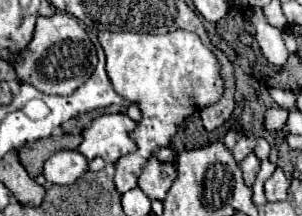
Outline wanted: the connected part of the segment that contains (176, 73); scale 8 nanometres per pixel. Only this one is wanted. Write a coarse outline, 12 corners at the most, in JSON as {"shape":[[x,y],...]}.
{"shape":[[100,31],[106,73],[142,119],[120,193],[190,115],[222,99],[196,33]]}

